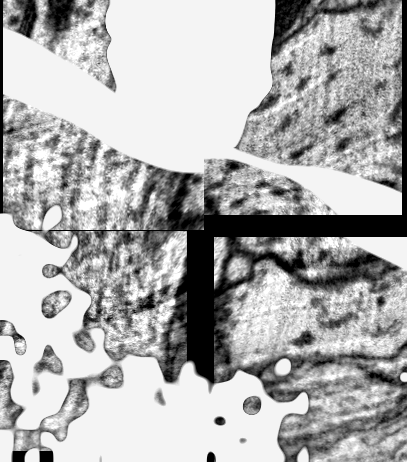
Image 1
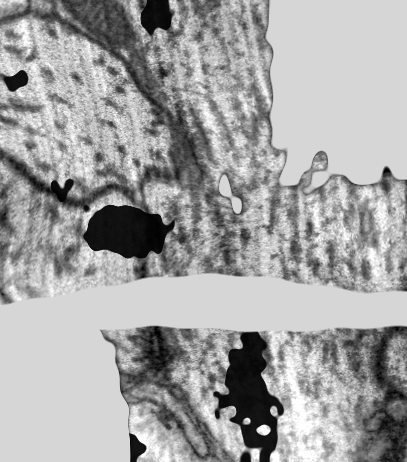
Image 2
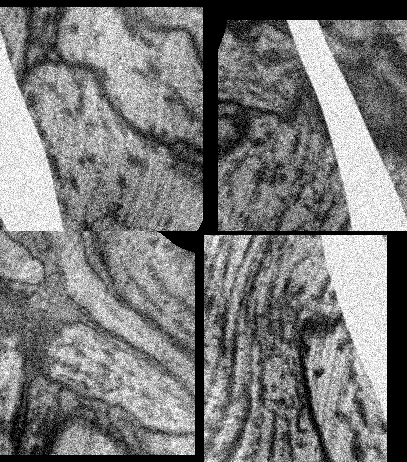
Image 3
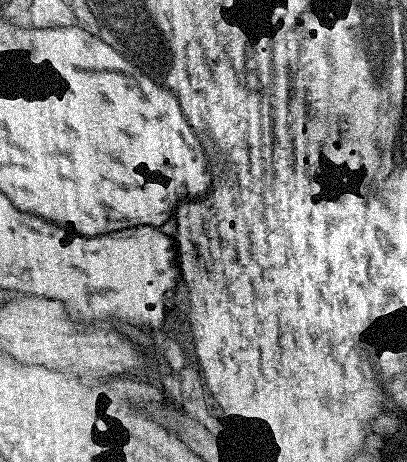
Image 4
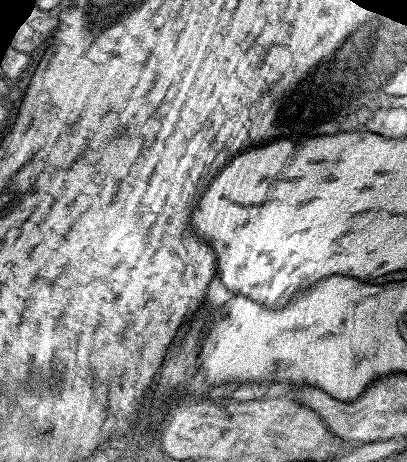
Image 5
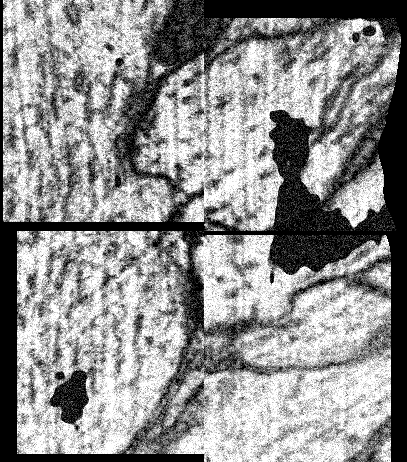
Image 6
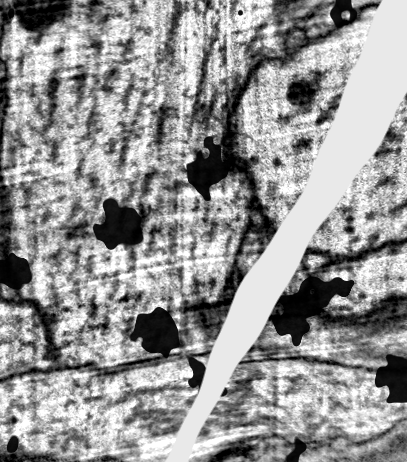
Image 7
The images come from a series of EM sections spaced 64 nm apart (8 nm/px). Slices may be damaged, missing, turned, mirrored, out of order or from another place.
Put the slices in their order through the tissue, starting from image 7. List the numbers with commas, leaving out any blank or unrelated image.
7, 3, 5, 1, 4, 6, 2

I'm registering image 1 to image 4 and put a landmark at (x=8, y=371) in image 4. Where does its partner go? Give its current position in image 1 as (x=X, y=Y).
(x=383, y=436)

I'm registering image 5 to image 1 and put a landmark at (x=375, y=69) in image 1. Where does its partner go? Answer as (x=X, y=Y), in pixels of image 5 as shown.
(x=400, y=199)

